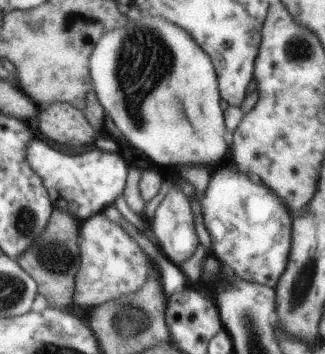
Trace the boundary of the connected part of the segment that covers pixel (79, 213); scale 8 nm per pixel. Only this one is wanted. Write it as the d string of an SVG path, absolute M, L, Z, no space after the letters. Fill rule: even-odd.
M35 138L28 148L28 161L42 176L55 208L66 210L80 222L105 212L109 204L123 194L127 184L129 167L125 160L117 152L105 152L96 147L82 154L65 154L55 150L49 142Z

